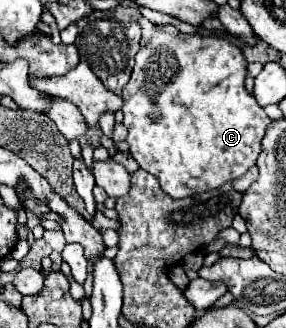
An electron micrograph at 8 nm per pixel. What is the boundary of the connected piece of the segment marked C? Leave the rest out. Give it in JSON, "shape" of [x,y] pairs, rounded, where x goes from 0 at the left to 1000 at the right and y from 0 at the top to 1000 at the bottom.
{"shape":[[[493,58],[493,149],[472,168],[472,204],[451,253],[430,265],[430,381],[444,387],[444,436],[465,485],[493,515],[542,534],[563,576],[605,607],[668,601],[738,576],[766,576],[787,558],[857,534],[899,491],[913,460],[913,424],[941,357],[920,345],[892,296],[857,271],[864,180],[850,149],[787,107],[598,107],[549,95],[549,76]]]}

